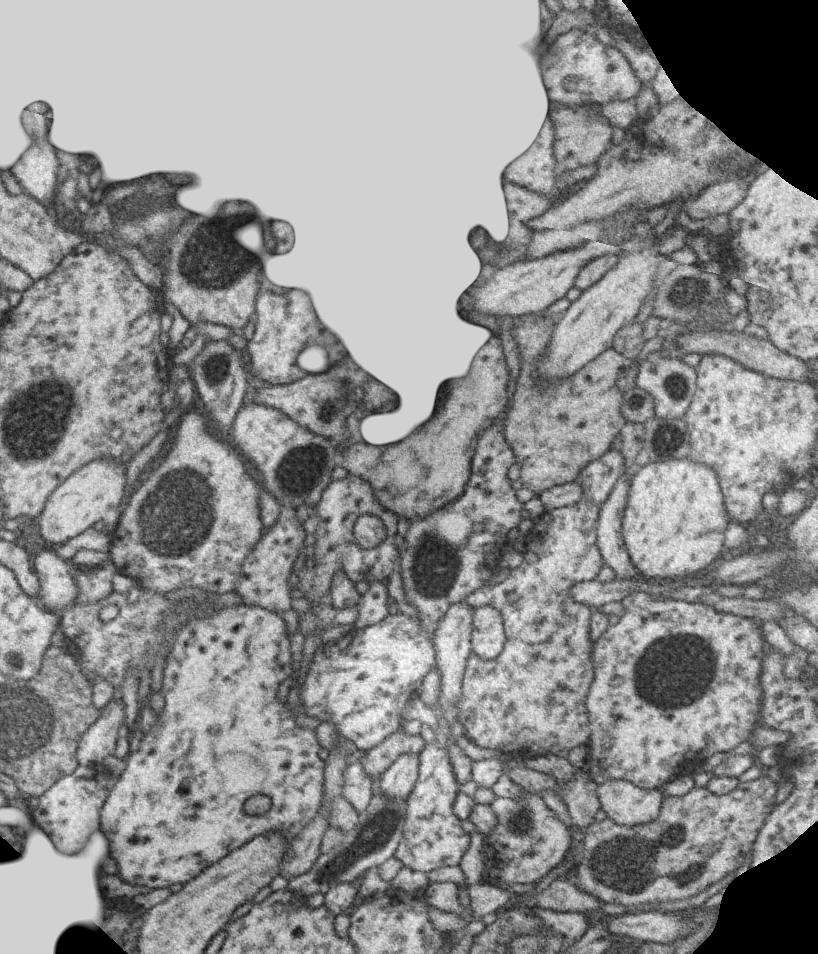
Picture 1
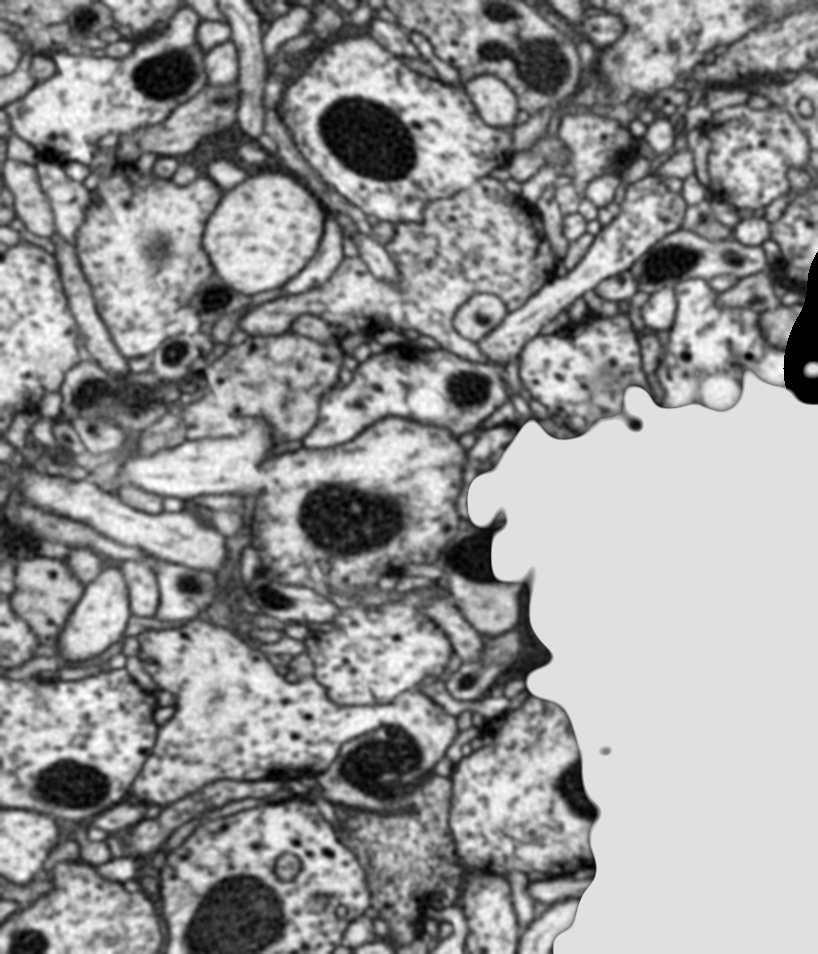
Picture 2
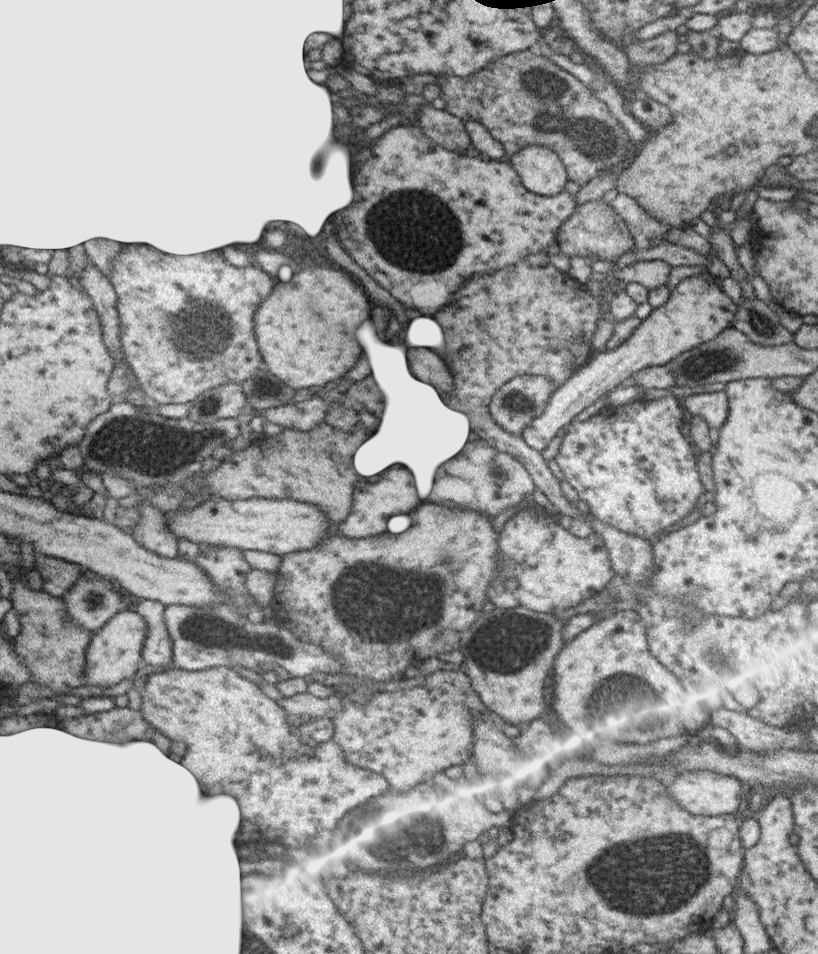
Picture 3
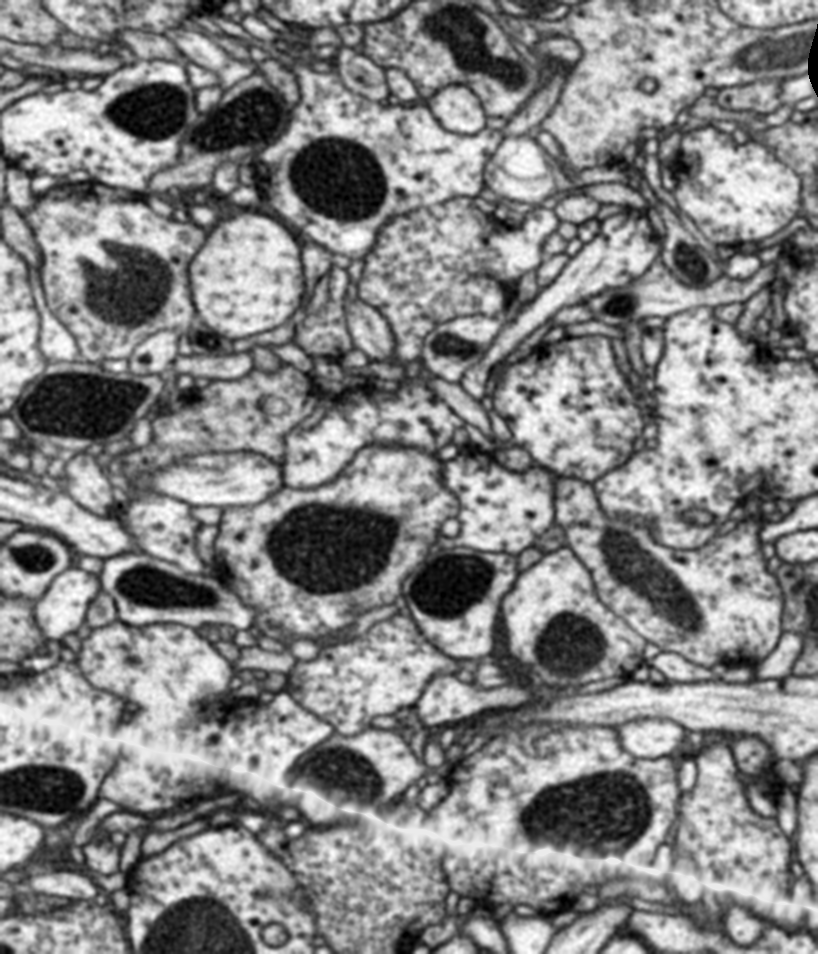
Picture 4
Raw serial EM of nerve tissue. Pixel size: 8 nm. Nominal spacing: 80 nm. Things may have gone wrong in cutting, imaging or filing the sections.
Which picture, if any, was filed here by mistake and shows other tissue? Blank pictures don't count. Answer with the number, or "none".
none

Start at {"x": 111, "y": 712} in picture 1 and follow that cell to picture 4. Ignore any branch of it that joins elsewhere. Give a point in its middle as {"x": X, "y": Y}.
{"x": 799, "y": 548}

